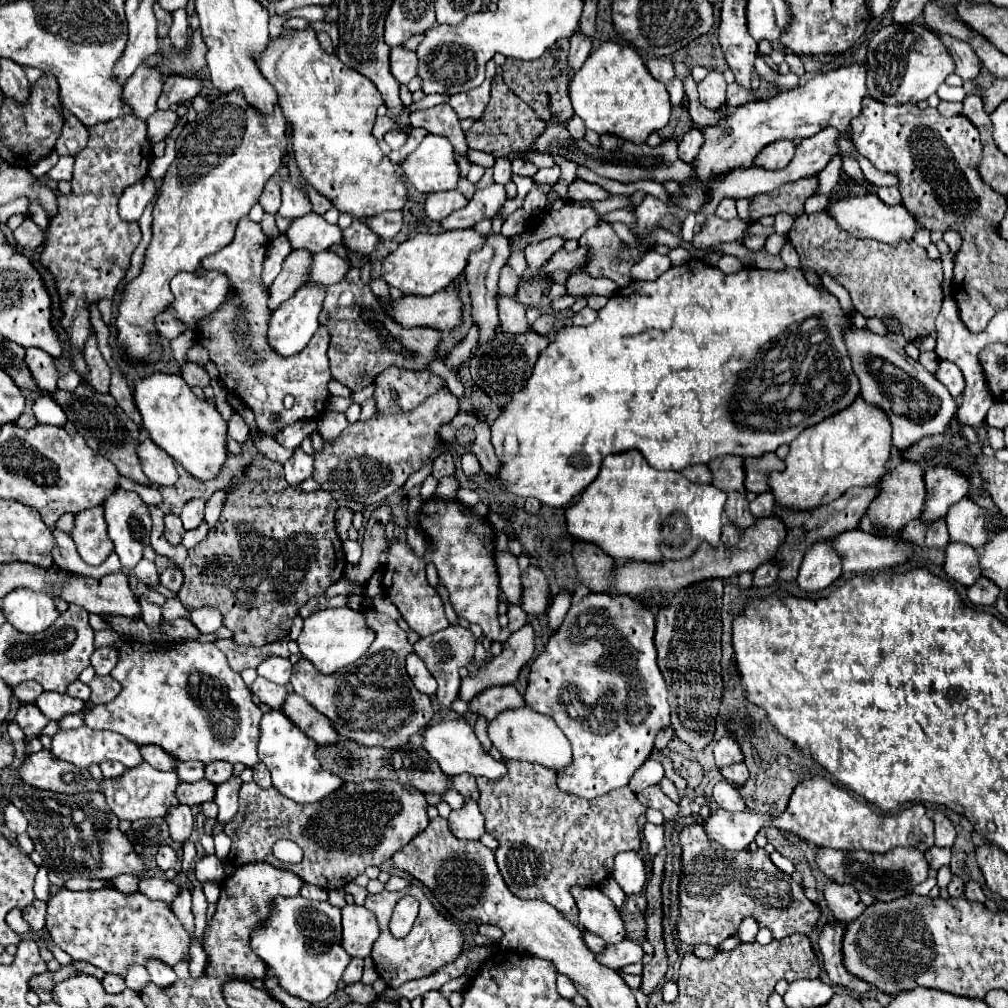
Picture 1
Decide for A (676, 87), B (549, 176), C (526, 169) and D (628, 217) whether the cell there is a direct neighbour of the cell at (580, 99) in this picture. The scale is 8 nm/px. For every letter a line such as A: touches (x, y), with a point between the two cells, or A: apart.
A: touches (668, 94)
B: apart
C: apart
D: apart

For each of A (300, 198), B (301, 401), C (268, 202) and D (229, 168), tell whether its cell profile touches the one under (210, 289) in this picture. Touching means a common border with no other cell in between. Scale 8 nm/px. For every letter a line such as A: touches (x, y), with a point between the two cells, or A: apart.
A: apart
B: touches (226, 297)
C: apart
D: touches (173, 278)

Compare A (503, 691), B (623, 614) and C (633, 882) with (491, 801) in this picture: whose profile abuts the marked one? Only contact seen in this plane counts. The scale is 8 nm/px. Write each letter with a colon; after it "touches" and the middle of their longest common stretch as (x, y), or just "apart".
A: apart
B: touches (582, 796)
C: touches (617, 854)

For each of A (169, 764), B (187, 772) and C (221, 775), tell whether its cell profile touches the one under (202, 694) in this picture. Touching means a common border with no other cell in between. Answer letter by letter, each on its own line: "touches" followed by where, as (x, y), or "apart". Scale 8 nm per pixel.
A: touches (164, 750)
B: touches (194, 760)
C: touches (220, 760)

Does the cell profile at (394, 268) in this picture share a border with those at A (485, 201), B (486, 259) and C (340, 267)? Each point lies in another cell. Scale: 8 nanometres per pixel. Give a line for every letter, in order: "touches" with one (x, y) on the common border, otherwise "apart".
A: touches (457, 228)
B: touches (471, 252)
C: apart

